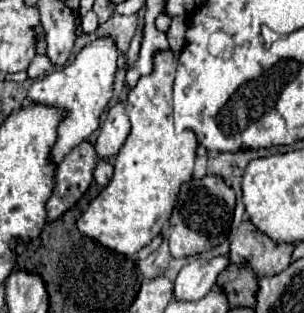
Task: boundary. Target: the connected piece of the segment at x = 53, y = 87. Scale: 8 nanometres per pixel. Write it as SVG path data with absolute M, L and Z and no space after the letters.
M97 38L95 42L85 46L69 66L35 80L33 86L29 88L27 94L29 102L43 104L47 108L59 108L65 112L61 124L57 126L57 142L51 148L53 164L59 164L65 158L65 154L69 154L77 144L87 140L99 128L99 116L113 94L117 56L119 50L115 48L113 40Z

